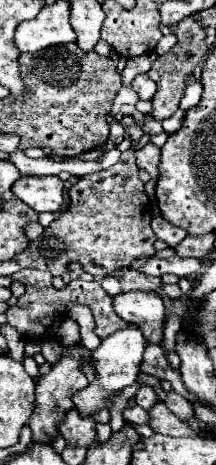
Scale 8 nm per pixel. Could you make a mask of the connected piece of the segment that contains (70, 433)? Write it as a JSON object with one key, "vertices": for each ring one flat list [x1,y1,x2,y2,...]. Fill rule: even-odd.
{"vertices":[[77,408,65,412,65,420,61,422,61,436,67,444,73,446,91,446,95,444,95,420,91,416,79,416]]}

